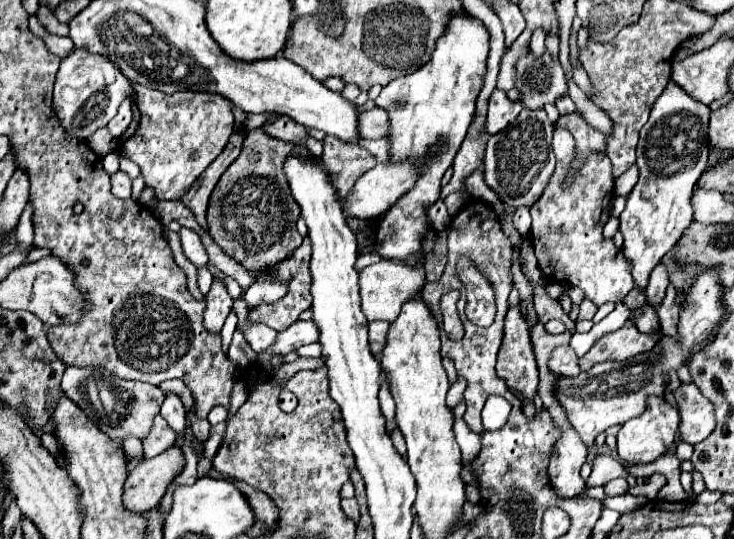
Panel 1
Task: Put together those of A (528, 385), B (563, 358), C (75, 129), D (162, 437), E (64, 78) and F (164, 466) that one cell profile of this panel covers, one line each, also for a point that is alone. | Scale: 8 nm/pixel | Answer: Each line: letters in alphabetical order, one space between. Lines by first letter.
A
B
C E
D
F

